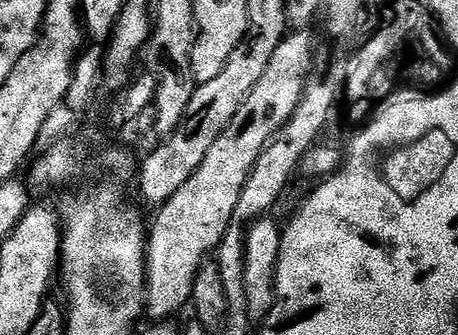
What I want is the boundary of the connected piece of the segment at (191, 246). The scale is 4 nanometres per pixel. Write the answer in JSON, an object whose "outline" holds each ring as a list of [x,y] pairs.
{"outline":[[[292,31],[285,37],[284,42],[274,51],[274,59],[270,59],[270,67],[266,67],[266,75],[258,79],[258,87],[250,91],[250,99],[242,103],[238,115],[218,135],[218,143],[210,147],[206,159],[202,159],[202,167],[174,191],[174,195],[167,203],[159,206],[156,222],[151,222],[147,230],[148,252],[146,254],[146,313],[152,319],[168,319],[171,313],[176,313],[180,308],[187,306],[192,300],[192,288],[194,279],[198,275],[200,266],[205,264],[207,253],[215,254],[220,248],[220,241],[231,227],[235,215],[235,207],[238,206],[239,196],[250,179],[251,171],[255,167],[256,160],[271,144],[277,133],[287,124],[295,113],[300,103],[305,86],[309,84],[308,72],[312,69],[312,41],[307,37],[307,32]]]}

